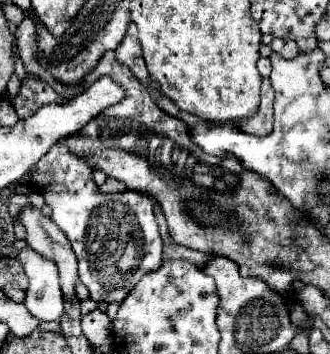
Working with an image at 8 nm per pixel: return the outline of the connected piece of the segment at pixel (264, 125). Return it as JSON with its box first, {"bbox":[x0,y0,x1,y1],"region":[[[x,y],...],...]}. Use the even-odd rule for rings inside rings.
{"bbox":[240,79,274,135],"region":[[[270,79],[262,81],[262,103],[258,113],[240,123],[240,129],[246,133],[256,133],[256,135],[264,135],[272,131],[272,103],[274,103],[274,89],[270,85]]]}

